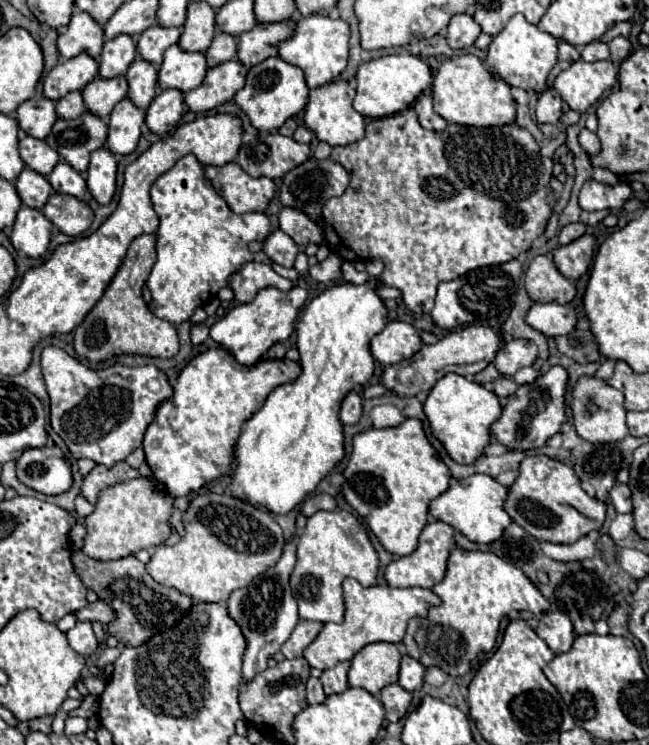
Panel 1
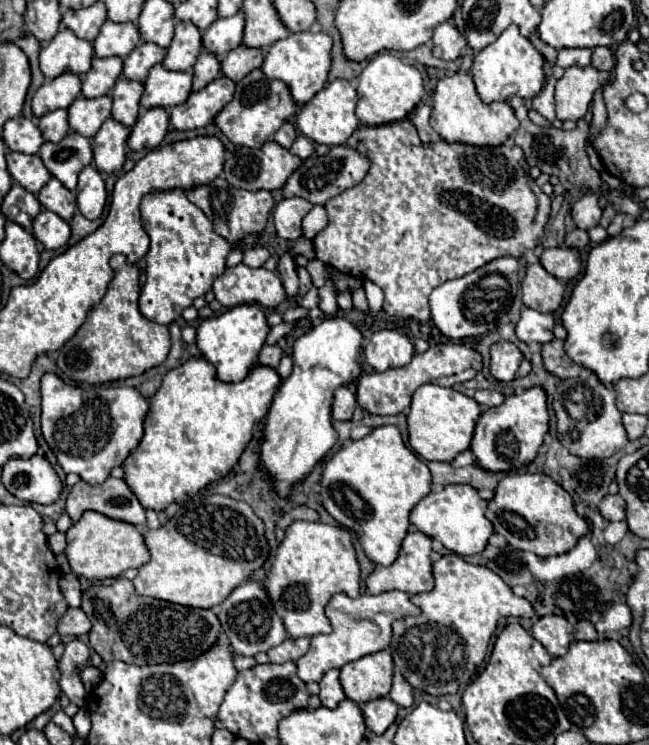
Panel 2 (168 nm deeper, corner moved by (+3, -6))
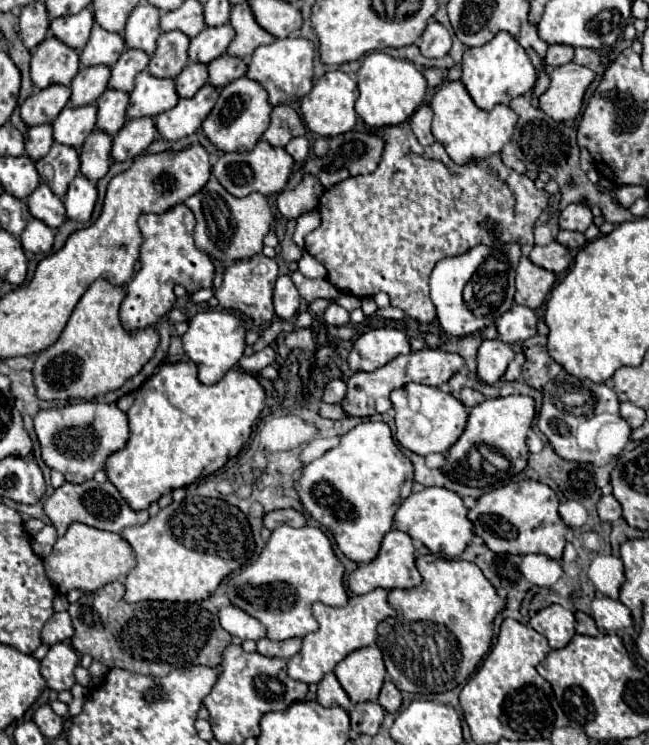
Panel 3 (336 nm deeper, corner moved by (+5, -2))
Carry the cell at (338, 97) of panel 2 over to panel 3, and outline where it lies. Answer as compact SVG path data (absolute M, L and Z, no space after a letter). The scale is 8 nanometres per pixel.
M327 72L323 78L319 78L313 84L313 90L301 100L301 118L307 124L307 128L319 136L331 138L331 136L339 136L345 134L349 130L353 130L355 122L357 122L357 114L353 110L353 104L357 100L357 84L345 74L345 72Z

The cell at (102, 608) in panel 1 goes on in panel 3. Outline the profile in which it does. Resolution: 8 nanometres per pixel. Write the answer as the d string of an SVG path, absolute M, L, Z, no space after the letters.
M55 612L49 620L47 620L47 626L43 628L43 642L45 644L55 644L55 642L65 642L73 636L75 628L73 628L73 622L71 622L71 616L69 612Z

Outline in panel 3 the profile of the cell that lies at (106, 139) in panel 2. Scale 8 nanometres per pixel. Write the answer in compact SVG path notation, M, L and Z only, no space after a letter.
M99 128L89 134L89 138L85 140L85 144L81 148L81 154L79 154L81 156L81 174L83 176L97 182L107 174L107 170L113 162L111 142L113 142L113 138L107 132L99 130Z

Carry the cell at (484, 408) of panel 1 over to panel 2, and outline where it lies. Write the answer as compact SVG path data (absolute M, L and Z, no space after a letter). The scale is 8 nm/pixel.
M435 384L419 386L413 394L411 408L407 414L409 444L423 460L451 462L457 454L469 448L479 416L481 416L481 408L473 398L453 388L443 388Z

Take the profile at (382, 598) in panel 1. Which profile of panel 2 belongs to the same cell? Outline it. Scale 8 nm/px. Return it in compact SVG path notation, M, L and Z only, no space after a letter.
M391 590L383 594L361 594L359 598L349 598L345 594L335 594L331 602L325 606L325 616L329 618L333 632L319 634L311 638L311 648L305 656L301 656L297 664L297 676L303 682L319 682L323 674L331 668L341 668L347 662L359 660L361 656L373 654L377 650L385 650L391 642L391 622L403 616L419 616L421 610L409 600L409 594Z

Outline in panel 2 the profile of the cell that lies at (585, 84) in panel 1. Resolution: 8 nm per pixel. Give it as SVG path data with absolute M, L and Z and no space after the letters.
M571 66L565 70L565 74L557 80L555 84L555 114L559 120L573 120L577 122L579 118L583 118L587 114L587 108L593 100L593 94L599 86L609 82L609 74L607 72L599 72L593 66Z

